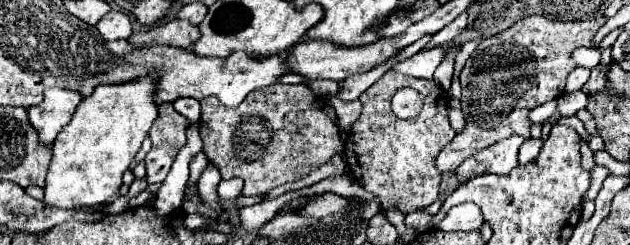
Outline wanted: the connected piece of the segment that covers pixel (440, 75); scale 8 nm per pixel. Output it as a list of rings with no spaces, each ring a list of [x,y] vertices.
[[[451,46],[449,50],[447,50],[447,56],[445,56],[445,60],[439,64],[439,68],[435,70],[435,74],[433,74],[433,80],[435,80],[435,84],[437,86],[441,86],[443,90],[449,90],[449,86],[451,86],[451,78],[453,78],[453,64],[455,64],[455,56],[457,56],[457,52],[461,50],[461,46]]]

